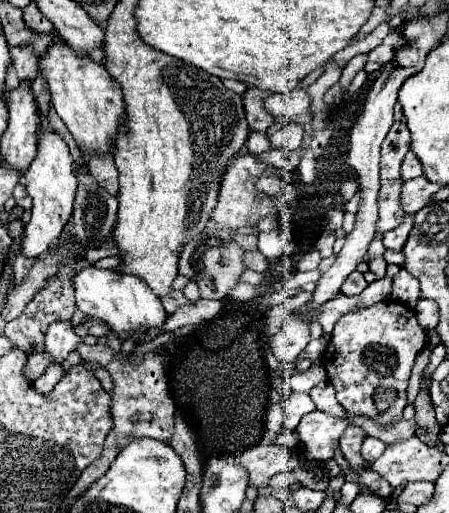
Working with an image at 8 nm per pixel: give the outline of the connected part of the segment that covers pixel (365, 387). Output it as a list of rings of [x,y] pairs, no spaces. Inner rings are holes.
[[[387,299],[363,311],[347,313],[341,321],[337,321],[323,357],[323,367],[327,369],[329,381],[337,391],[337,401],[345,407],[345,411],[363,415],[377,425],[397,423],[407,405],[405,389],[411,377],[413,361],[425,343],[427,335],[423,327],[417,323],[415,313],[403,303]],[[377,387],[393,387],[399,393],[395,405],[385,413],[377,411],[373,403],[373,393]]]

